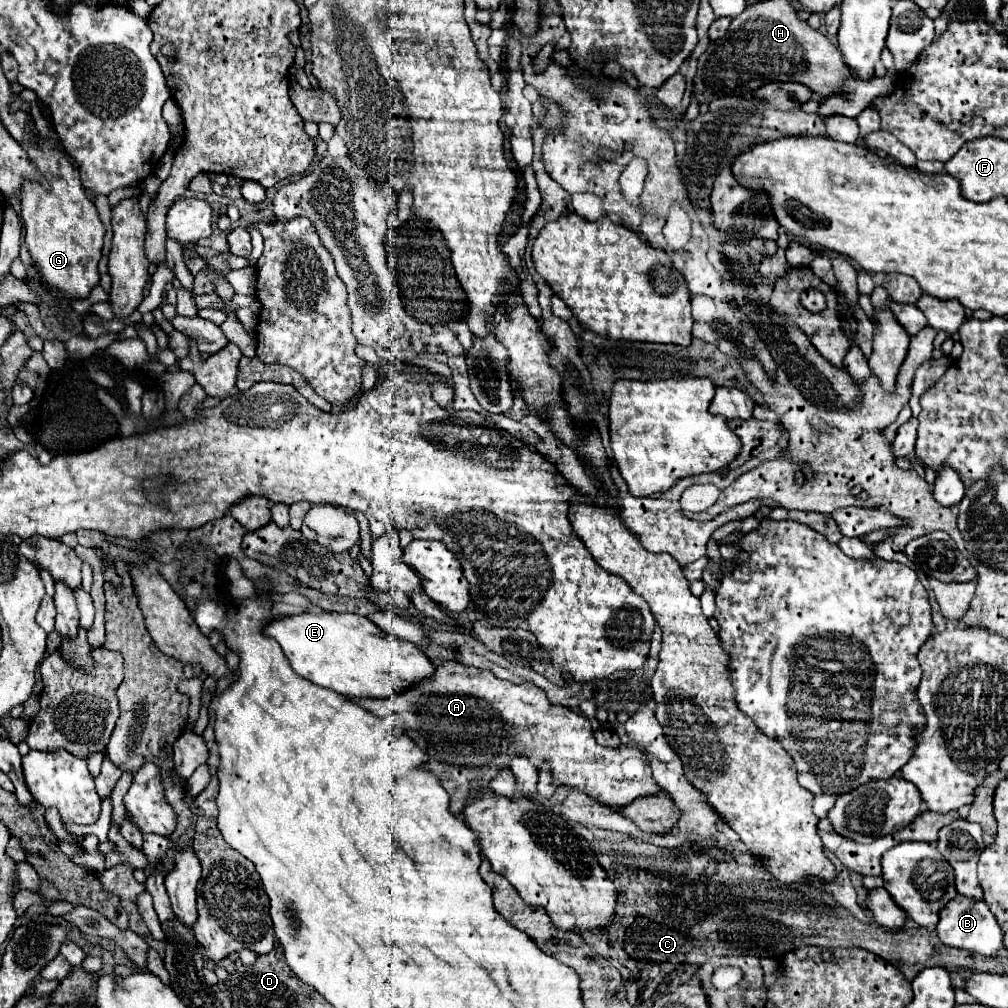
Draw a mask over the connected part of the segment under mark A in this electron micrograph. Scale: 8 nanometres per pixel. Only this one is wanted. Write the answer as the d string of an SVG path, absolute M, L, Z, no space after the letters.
M446 660L436 666L434 674L426 680L420 680L412 684L410 688L398 692L390 698L356 698L354 704L362 706L374 716L390 716L398 714L402 722L406 722L408 736L420 746L424 752L428 752L430 760L426 762L426 770L438 776L440 784L450 794L450 812L460 814L470 800L470 784L480 782L482 788L486 788L492 778L504 768L510 768L512 758L524 756L528 758L538 770L542 764L550 766L552 774L552 786L560 788L566 786L568 790L580 790L582 794L588 794L590 798L596 798L596 802L604 802L604 806L622 808L628 806L638 796L658 794L662 792L660 786L654 782L650 766L646 756L636 748L620 746L618 750L602 748L596 744L592 734L592 722L586 716L580 716L572 712L570 708L552 704L544 690L540 690L532 682L524 684L512 684L508 680L496 678L490 670L470 668L456 660Z

